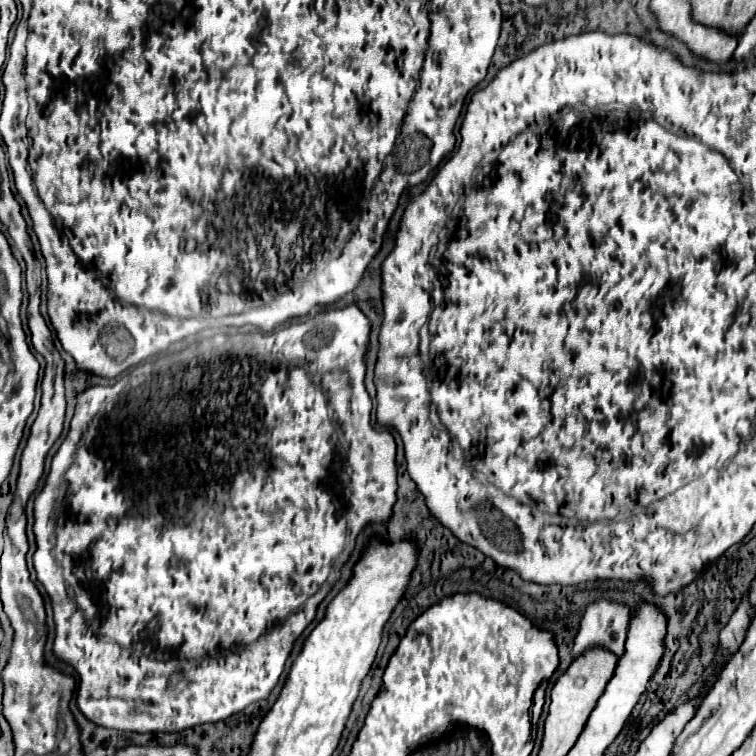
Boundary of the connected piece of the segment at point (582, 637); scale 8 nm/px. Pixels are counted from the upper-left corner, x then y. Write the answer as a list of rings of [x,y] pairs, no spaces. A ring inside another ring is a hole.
[[[599,600],[587,606],[585,616],[581,618],[579,632],[575,636],[573,658],[581,656],[581,652],[601,646],[615,656],[625,652],[625,638],[629,626],[629,610],[621,604]]]

